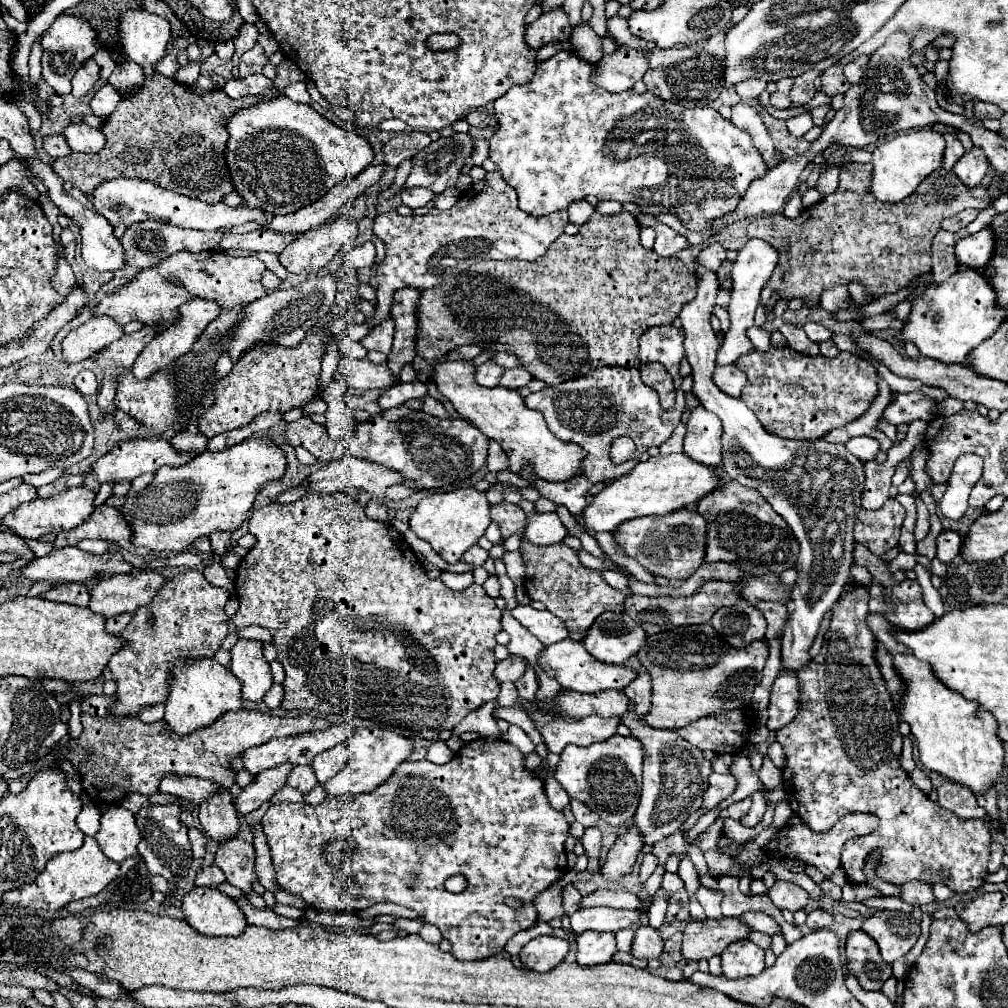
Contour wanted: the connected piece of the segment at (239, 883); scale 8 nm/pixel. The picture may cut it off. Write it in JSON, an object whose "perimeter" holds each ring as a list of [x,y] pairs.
{"perimeter":[[[233,838],[219,846],[215,854],[215,864],[225,872],[227,882],[241,888],[243,892],[251,890],[255,876],[255,850],[253,844]]]}

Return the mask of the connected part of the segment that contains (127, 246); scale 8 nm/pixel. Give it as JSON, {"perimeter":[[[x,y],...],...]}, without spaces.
{"perimeter":[[[145,220],[145,222],[137,222],[135,226],[129,226],[125,230],[125,234],[121,236],[121,246],[125,250],[125,266],[121,270],[117,270],[113,274],[113,278],[103,284],[99,288],[99,292],[95,294],[95,298],[89,302],[87,308],[83,308],[83,312],[67,323],[61,330],[56,334],[55,338],[51,341],[50,347],[53,350],[55,358],[57,360],[62,359],[61,354],[61,343],[66,337],[67,333],[78,328],[81,322],[87,322],[91,316],[93,316],[93,306],[97,306],[97,302],[101,298],[105,298],[105,294],[113,294],[113,290],[119,290],[121,286],[125,286],[125,282],[137,278],[137,274],[145,268],[153,268],[157,264],[161,264],[165,258],[169,258],[171,254],[175,252],[181,252],[181,250],[187,250],[187,252],[203,252],[203,250],[213,250],[219,246],[223,238],[223,232],[199,232],[199,230],[185,230],[185,228],[177,228],[177,226],[171,226],[171,224],[163,224],[163,222],[155,222],[155,220]]]}

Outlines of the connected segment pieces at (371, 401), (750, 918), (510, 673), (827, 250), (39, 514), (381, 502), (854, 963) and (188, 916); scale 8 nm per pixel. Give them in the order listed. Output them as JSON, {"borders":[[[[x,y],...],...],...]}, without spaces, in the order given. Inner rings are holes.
{"borders":[[[[349,388],[345,392],[345,402],[353,412],[355,422],[365,422],[369,418],[375,418],[377,414],[383,414],[385,410],[377,404],[377,398],[385,392],[385,389],[370,389],[363,391]]],[[[745,912],[741,918],[743,918],[753,930],[765,932],[765,934],[769,934],[769,936],[781,934],[779,924],[777,924],[771,916],[767,916],[767,914],[763,914],[763,912]]],[[[509,656],[503,662],[497,662],[495,668],[495,678],[503,684],[503,682],[517,682],[523,672],[527,668],[527,660],[521,656]]],[[[855,162],[847,164],[841,168],[839,188],[833,194],[825,196],[815,206],[803,210],[797,220],[787,220],[783,214],[775,214],[775,216],[755,218],[747,226],[749,238],[761,238],[781,252],[779,264],[771,280],[765,284],[765,304],[769,304],[769,300],[775,294],[779,294],[779,298],[785,298],[785,300],[803,298],[807,306],[819,306],[819,296],[825,288],[841,286],[841,284],[847,284],[849,280],[861,280],[877,296],[897,292],[909,286],[913,278],[931,272],[931,240],[939,232],[941,220],[945,216],[955,216],[957,212],[965,208],[983,210],[993,204],[989,186],[979,184],[971,190],[953,174],[953,170],[945,170],[945,168],[927,176],[917,188],[917,192],[905,198],[903,202],[897,202],[897,204],[877,202],[877,198],[869,194],[871,172],[873,172],[871,164],[855,164]]],[[[77,486],[77,488],[69,488],[47,500],[37,498],[33,502],[23,502],[15,512],[7,514],[1,524],[13,528],[15,534],[19,534],[21,538],[37,540],[43,534],[51,534],[51,532],[59,534],[59,532],[67,532],[67,530],[73,530],[79,524],[83,524],[95,510],[93,502],[95,502],[95,492],[87,490],[85,486]]],[[[347,454],[343,460],[329,462],[321,470],[313,472],[313,476],[307,478],[309,492],[343,492],[347,486],[355,486],[359,490],[365,490],[371,494],[371,504],[366,506],[365,513],[375,521],[388,522],[387,506],[385,502],[385,490],[395,484],[403,484],[403,474],[397,474],[397,470],[389,470],[387,466],[377,466],[377,462],[365,462],[365,458],[357,458],[353,454]]],[[[855,930],[847,938],[847,960],[849,960],[849,972],[859,980],[859,986],[863,990],[881,990],[883,982],[891,978],[891,964],[887,964],[873,938],[869,938],[865,932]]],[[[193,886],[191,892],[181,898],[181,910],[185,922],[205,936],[239,936],[247,926],[245,914],[239,910],[239,906],[229,896],[225,896],[215,888]]]]}

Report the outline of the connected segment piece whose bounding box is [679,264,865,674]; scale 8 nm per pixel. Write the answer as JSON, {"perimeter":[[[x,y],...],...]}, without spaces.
{"perimeter":[[[695,264],[695,270],[699,270],[699,292],[695,300],[685,304],[679,312],[685,330],[685,354],[693,376],[693,394],[705,410],[715,412],[723,422],[721,466],[727,478],[761,492],[761,496],[771,502],[773,510],[787,520],[801,546],[797,560],[799,578],[787,604],[789,618],[781,648],[783,668],[797,674],[811,660],[809,648],[817,636],[821,618],[839,600],[849,578],[849,568],[853,566],[853,522],[861,510],[859,502],[865,484],[863,464],[843,444],[829,444],[823,438],[785,440],[769,434],[741,398],[727,396],[713,384],[711,376],[719,342],[709,318],[713,314],[719,282],[715,272],[699,264]]]}

